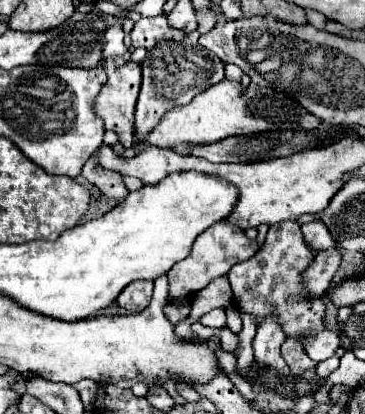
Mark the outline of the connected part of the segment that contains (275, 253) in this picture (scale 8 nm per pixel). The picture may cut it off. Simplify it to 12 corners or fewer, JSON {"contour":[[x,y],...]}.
{"contour":[[299,223],[271,225],[265,245],[229,271],[239,309],[277,313],[319,363],[341,345],[325,303],[299,299],[311,263]]}

